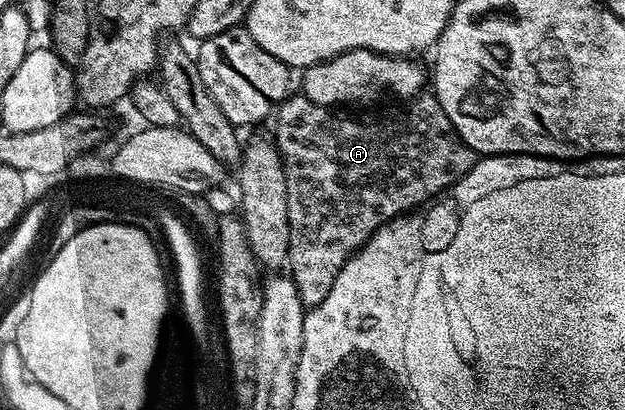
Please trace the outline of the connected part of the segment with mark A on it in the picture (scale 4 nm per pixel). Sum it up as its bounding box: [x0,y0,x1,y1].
[275,93,475,309]

